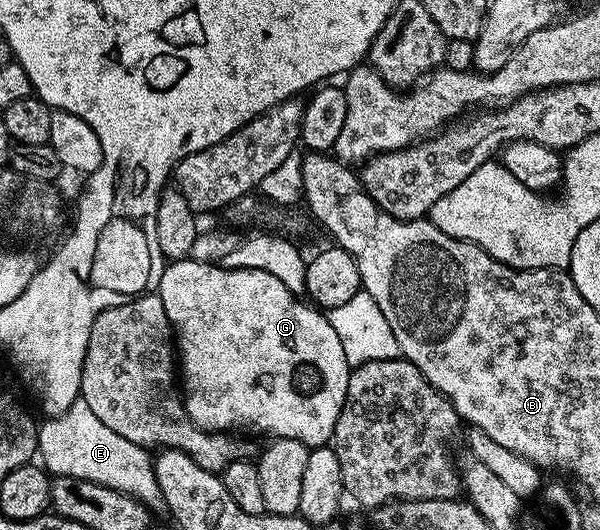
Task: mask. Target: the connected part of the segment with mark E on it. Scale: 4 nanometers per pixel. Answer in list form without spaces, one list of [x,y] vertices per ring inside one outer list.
[[[82,398],[75,400],[65,414],[44,419],[38,429],[37,456],[52,477],[76,476],[97,482],[137,498],[152,510],[162,505],[163,495],[157,486],[152,453],[139,444],[129,442],[129,438],[121,438],[121,434],[109,430],[109,426],[105,426],[105,422],[101,422],[101,418],[89,410]]]

